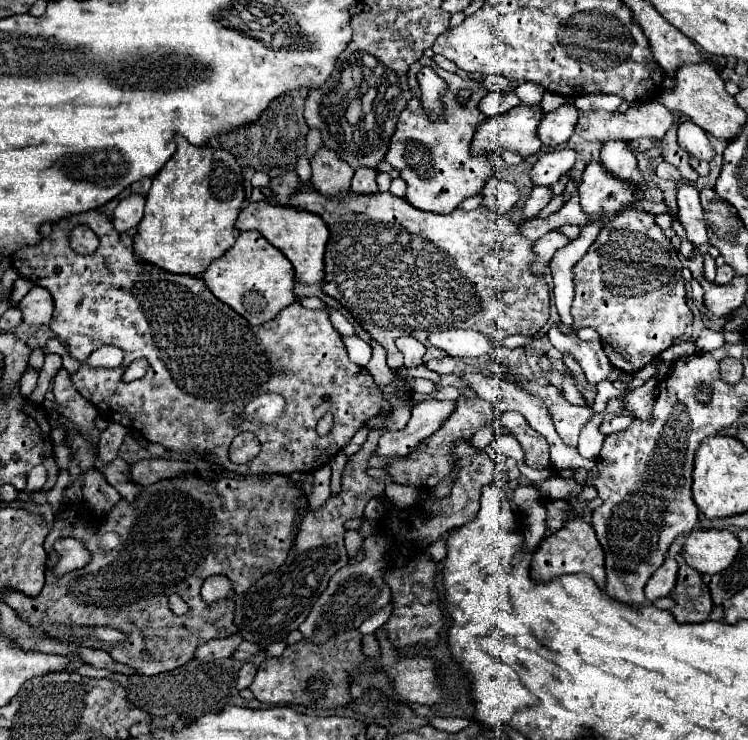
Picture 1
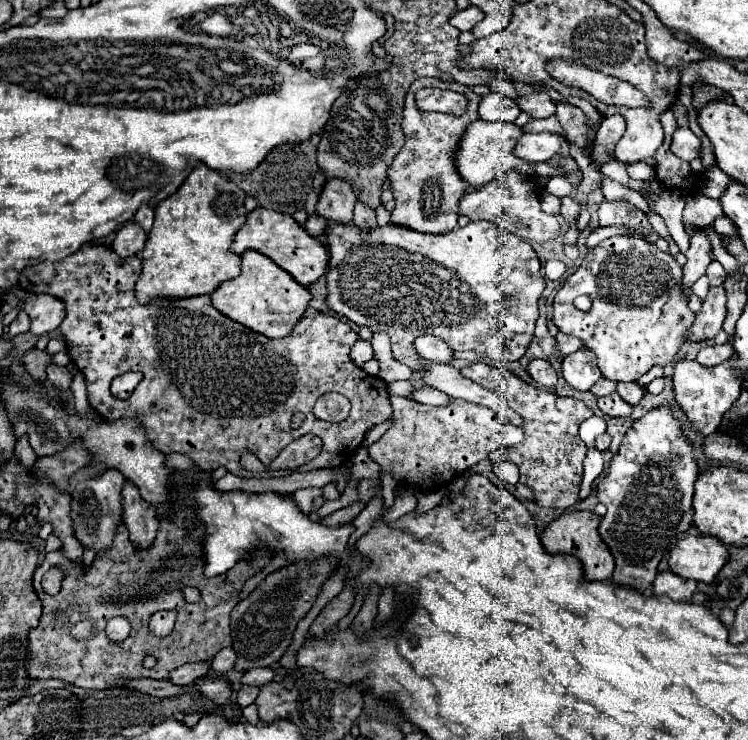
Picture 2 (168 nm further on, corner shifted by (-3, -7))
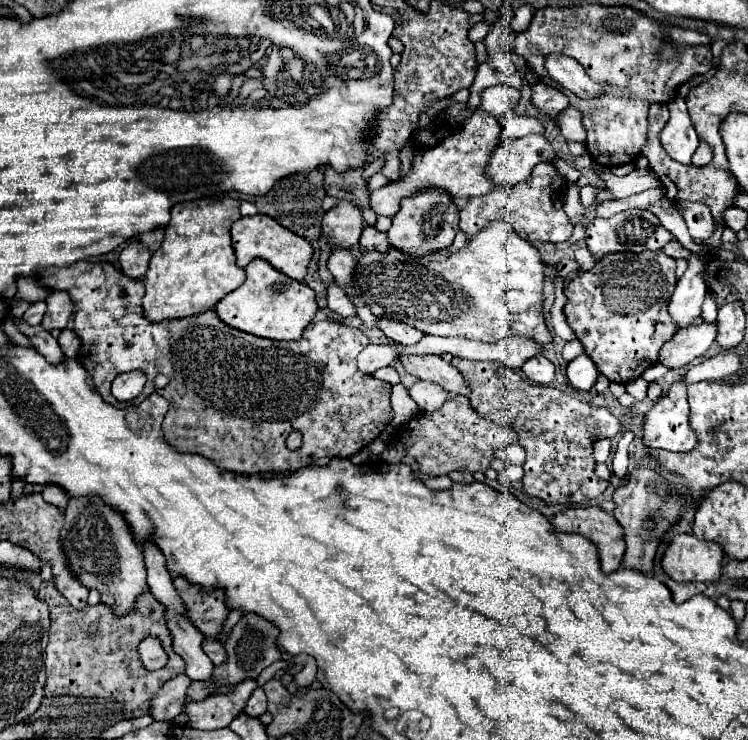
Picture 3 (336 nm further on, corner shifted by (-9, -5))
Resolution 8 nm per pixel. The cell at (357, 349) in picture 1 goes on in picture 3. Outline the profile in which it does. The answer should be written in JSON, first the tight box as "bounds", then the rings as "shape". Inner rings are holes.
{"bounds":[374,366,400,384],"shape":[[[386,366],[386,368],[376,370],[374,376],[380,378],[380,380],[384,380],[384,382],[390,382],[390,384],[398,384],[400,382],[400,376],[398,376],[396,368],[392,368],[392,366]]]}

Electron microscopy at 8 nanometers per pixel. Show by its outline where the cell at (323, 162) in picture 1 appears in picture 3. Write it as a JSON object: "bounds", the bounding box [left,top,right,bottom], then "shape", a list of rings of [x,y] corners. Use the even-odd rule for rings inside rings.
{"bounds":[322,200,364,250],"shape":[[[338,200],[338,204],[322,216],[322,232],[326,234],[330,244],[340,244],[348,250],[358,244],[362,226],[364,220],[360,208],[346,200]]]}

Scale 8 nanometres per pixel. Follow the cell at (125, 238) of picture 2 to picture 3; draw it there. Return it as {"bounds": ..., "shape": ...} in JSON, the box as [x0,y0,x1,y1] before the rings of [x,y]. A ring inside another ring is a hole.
{"bounds":[120,240,150,278],"shape":[[[132,240],[126,244],[126,248],[120,252],[120,268],[124,274],[132,276],[132,278],[142,278],[142,274],[148,268],[148,260],[150,260],[150,250],[144,242],[140,240]]]}

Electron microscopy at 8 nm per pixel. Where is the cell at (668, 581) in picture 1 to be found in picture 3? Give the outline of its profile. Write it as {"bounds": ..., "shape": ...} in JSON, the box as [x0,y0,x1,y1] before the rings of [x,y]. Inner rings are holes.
{"bounds":[666,578,706,604],"shape":[[[672,578],[666,580],[666,586],[672,590],[672,598],[674,598],[676,604],[682,604],[692,596],[702,594],[704,588],[706,588],[702,582],[676,582]]]}

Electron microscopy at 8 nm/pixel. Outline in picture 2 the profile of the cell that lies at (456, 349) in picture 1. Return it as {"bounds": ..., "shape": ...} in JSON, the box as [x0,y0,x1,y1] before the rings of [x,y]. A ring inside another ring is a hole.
{"bounds":[414,336,452,362],"shape":[[[418,336],[414,340],[414,350],[418,352],[420,358],[424,360],[432,360],[432,362],[450,362],[452,360],[452,352],[448,348],[448,344],[436,336]]]}

